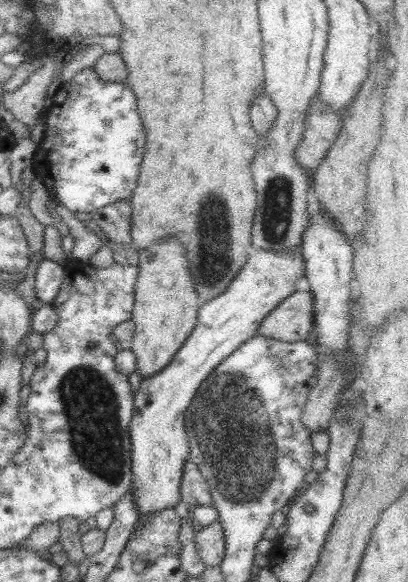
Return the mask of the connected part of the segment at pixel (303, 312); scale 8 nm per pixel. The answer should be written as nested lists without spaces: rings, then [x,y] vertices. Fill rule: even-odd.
[[[297,291],[278,304],[260,324],[256,334],[275,340],[305,340],[315,327],[312,292]]]

